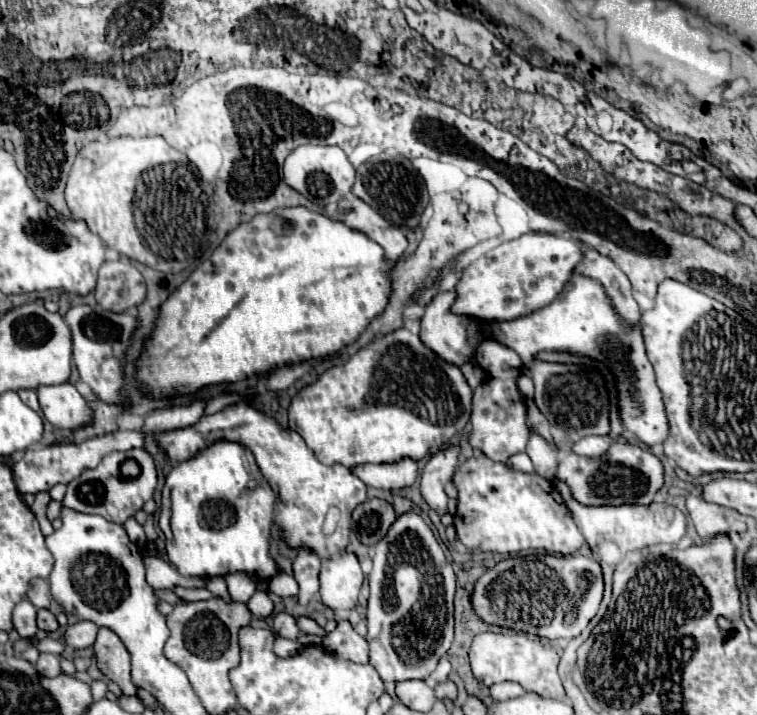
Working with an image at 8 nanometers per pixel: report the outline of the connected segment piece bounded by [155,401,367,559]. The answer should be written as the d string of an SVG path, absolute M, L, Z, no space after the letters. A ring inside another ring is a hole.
M245 401L229 405L213 415L201 415L199 421L191 427L157 433L155 439L173 463L187 461L189 457L197 455L199 451L207 449L209 445L217 441L235 441L247 447L255 455L263 477L267 479L267 483L277 495L275 525L279 527L281 537L287 541L289 547L295 547L295 549L307 547L319 559L329 559L347 547L349 533L351 533L349 529L351 511L361 501L367 499L365 483L357 479L347 467L343 465L329 467L329 465L319 463L299 433L291 429L283 429L275 417L263 413L261 409ZM331 505L337 505L341 509L341 519L335 531L331 535L325 535L323 521Z

